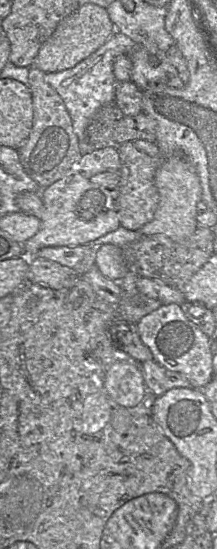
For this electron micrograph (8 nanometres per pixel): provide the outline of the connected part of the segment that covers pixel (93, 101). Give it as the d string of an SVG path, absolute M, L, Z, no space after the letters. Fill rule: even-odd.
M115 31L95 52L70 69L45 73L44 80L62 98L72 120L74 133L79 141L85 141L86 128L93 115L102 107L114 103L117 80L113 64L119 55L128 55L136 46L129 37Z

